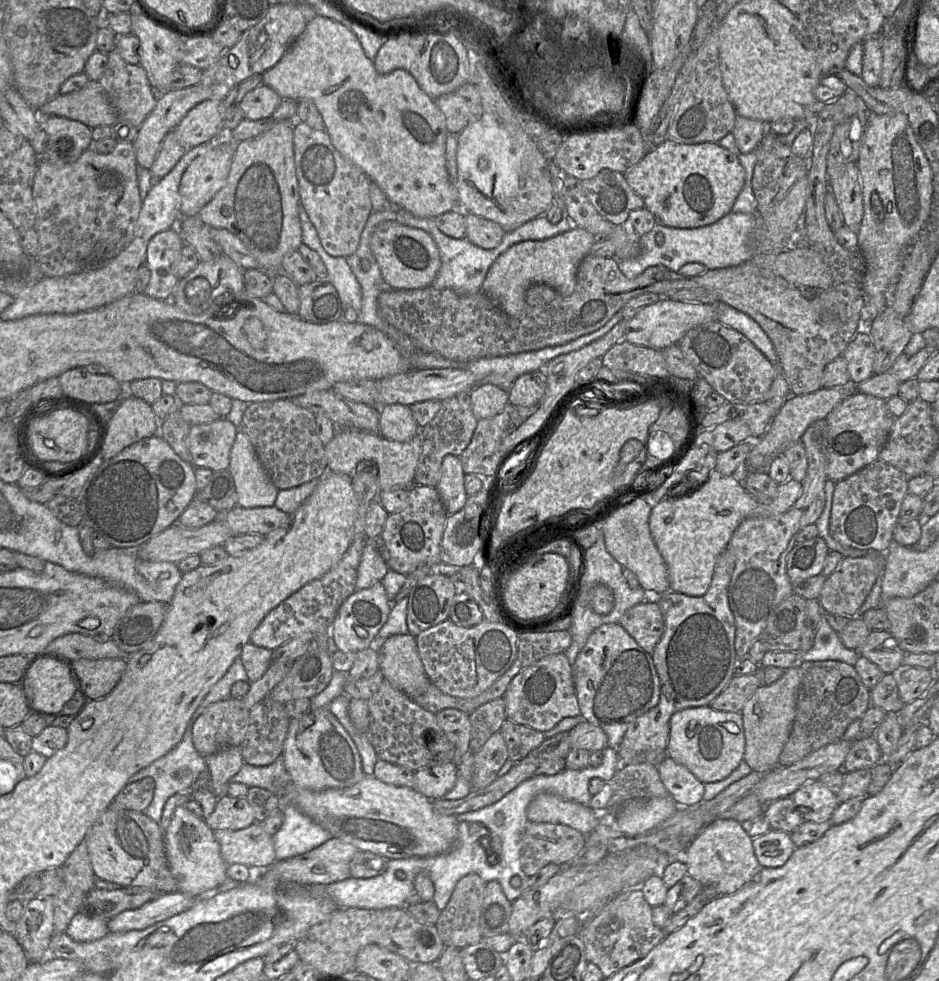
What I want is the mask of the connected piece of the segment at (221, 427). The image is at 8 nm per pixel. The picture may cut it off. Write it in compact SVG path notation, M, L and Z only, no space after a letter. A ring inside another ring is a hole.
M224 417L211 423L191 426L187 448L193 466L208 468L213 472L228 469L237 431L237 427Z

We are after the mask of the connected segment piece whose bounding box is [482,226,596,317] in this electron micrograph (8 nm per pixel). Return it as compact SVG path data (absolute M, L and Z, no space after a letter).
M572 229L545 240L527 240L514 244L490 266L482 284L482 292L508 316L521 317L525 307L525 292L534 283L554 288L560 295L569 296L576 286L581 261L590 253L596 237L585 229Z

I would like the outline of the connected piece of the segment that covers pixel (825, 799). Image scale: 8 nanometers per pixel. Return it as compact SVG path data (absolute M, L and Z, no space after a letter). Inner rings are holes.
M819 780L805 783L790 797L804 821L816 823L830 820L839 805L837 795Z

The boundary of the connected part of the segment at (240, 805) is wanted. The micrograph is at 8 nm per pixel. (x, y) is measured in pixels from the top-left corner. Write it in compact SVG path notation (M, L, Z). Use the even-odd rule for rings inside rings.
M218 797L214 812L206 819L213 830L240 830L255 822L254 811L246 797Z

